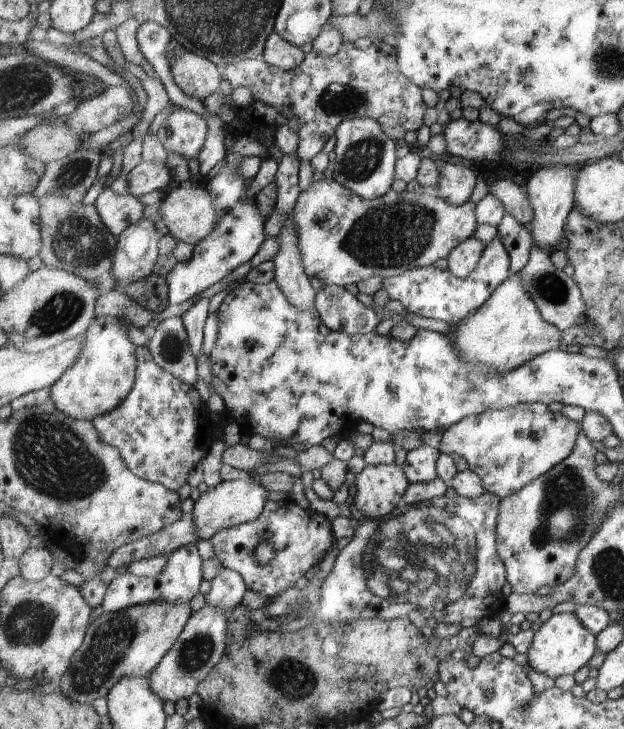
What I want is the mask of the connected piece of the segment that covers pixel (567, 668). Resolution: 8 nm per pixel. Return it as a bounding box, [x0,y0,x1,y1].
[529,613,598,679]

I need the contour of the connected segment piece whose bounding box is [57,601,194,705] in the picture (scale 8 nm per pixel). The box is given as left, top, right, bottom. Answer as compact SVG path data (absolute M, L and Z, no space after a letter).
M167 601L137 605L126 611L104 612L99 618L93 619L83 646L74 654L70 667L63 675L61 686L57 686L67 698L91 705L97 698L107 697L111 687L121 679L149 677L151 671L178 642L193 614L189 603Z

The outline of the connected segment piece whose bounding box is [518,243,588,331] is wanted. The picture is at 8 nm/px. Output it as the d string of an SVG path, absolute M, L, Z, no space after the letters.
M536 243L534 244L530 262L521 272L518 272L518 275L521 277L523 286L526 286L531 298L538 304L539 310L547 322L558 326L564 331L573 325L580 326L586 320L585 314L588 308L578 281L573 276L567 276L562 269L557 268L551 262L549 254L539 248Z

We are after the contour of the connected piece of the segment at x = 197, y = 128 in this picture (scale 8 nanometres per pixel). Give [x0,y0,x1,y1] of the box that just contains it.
[157,109,209,161]

